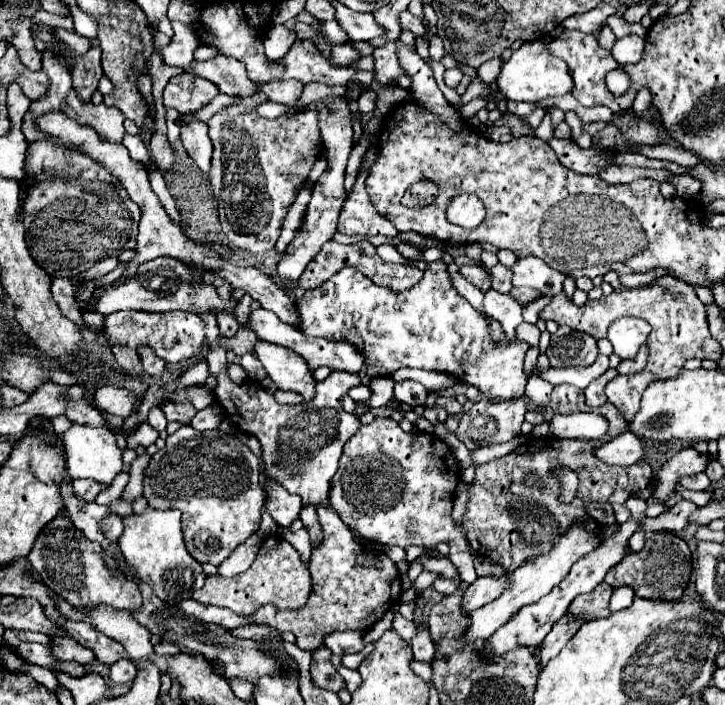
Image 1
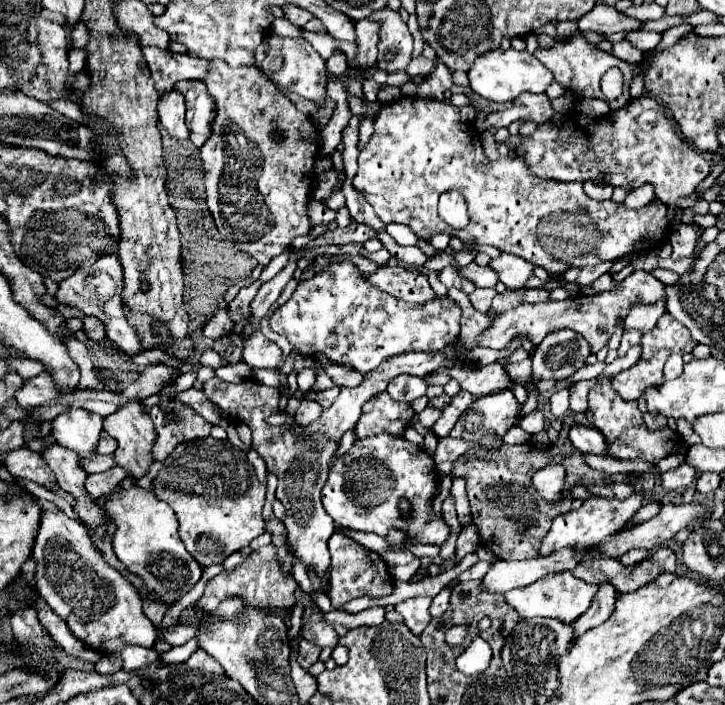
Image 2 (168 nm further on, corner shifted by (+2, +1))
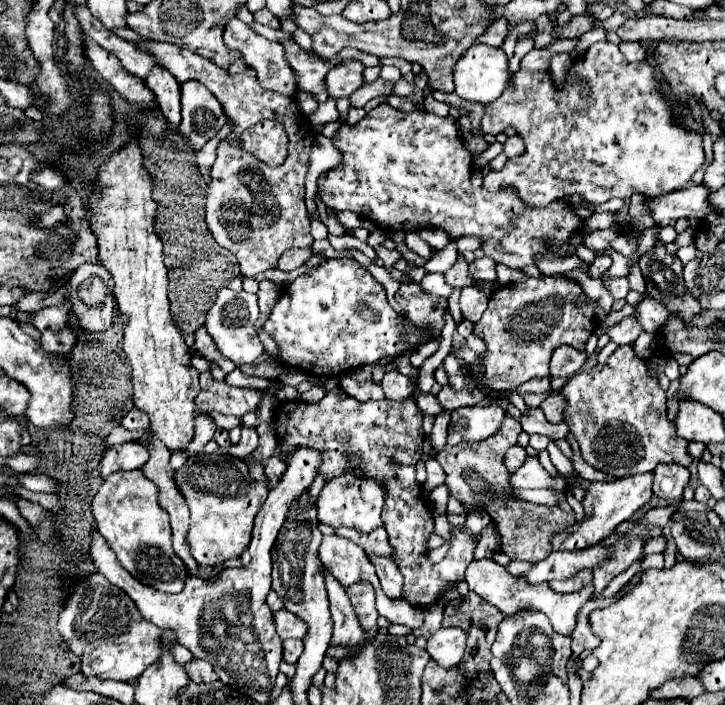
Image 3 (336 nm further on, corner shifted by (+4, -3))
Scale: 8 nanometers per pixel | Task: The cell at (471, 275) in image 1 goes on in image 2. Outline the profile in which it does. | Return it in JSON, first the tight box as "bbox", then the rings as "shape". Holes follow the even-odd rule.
{"bbox":[438,266,474,294],"shape":[[[446,266],[440,274],[438,274],[438,278],[440,278],[440,282],[446,286],[446,288],[460,288],[460,290],[464,290],[464,292],[468,292],[468,294],[472,294],[474,292],[474,284],[470,282],[470,280],[466,280],[464,276],[460,276],[458,274],[458,268],[456,266]]]}

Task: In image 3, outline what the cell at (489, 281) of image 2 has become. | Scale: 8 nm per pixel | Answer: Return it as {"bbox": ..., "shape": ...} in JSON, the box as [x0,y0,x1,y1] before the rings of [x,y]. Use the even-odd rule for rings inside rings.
{"bbox":[444,251,474,288],"shape":[[[458,251],[458,260],[454,262],[454,266],[444,272],[444,280],[446,284],[450,284],[452,288],[466,288],[466,286],[474,286],[472,276],[468,276],[468,262],[464,260],[461,251]]]}

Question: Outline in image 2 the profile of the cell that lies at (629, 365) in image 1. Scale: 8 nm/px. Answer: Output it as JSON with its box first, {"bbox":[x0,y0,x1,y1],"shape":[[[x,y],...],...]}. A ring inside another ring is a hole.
{"bbox":[618,332,642,358],"shape":[[[624,332],[624,334],[622,334],[620,348],[618,348],[618,356],[620,356],[620,358],[622,358],[622,356],[626,356],[626,352],[628,352],[632,346],[640,344],[641,338],[642,334],[640,334],[640,332]]]}

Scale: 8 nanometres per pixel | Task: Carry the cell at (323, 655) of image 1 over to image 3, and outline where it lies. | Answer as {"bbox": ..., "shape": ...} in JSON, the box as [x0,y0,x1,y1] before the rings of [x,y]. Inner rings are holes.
{"bbox":[284,640,304,664],"shape":[[[284,640],[284,660],[288,664],[296,664],[302,650],[304,650],[304,644],[300,644],[300,640]]]}

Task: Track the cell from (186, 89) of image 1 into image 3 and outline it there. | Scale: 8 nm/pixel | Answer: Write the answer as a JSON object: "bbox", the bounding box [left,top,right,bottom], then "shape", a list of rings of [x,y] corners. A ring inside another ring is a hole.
{"bbox":[178,80,226,152],"shape":[[[190,80],[182,84],[182,122],[178,132],[198,152],[226,122],[222,104],[204,88]]]}

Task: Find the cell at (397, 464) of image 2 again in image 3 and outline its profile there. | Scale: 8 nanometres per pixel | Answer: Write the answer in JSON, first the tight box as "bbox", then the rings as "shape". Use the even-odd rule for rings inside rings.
{"bbox":[318,472,384,532],"shape":[[[350,472],[324,484],[318,496],[318,520],[332,528],[348,526],[360,532],[372,532],[382,526],[382,516],[380,516],[382,506],[384,506],[384,488],[380,488],[376,480],[366,480]]]}

